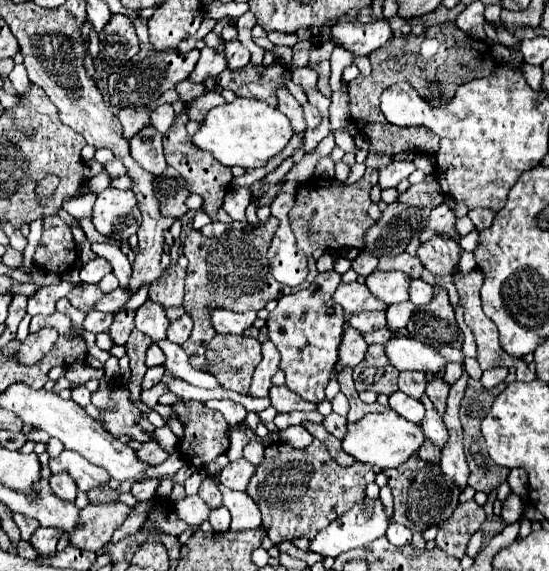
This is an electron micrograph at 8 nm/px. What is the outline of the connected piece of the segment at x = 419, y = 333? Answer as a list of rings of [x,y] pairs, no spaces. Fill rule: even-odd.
[[[434,285],[434,297],[430,303],[414,309],[406,329],[414,339],[432,345],[434,349],[440,349],[444,345],[460,349],[464,339],[462,331],[456,325],[448,293],[440,285]]]

